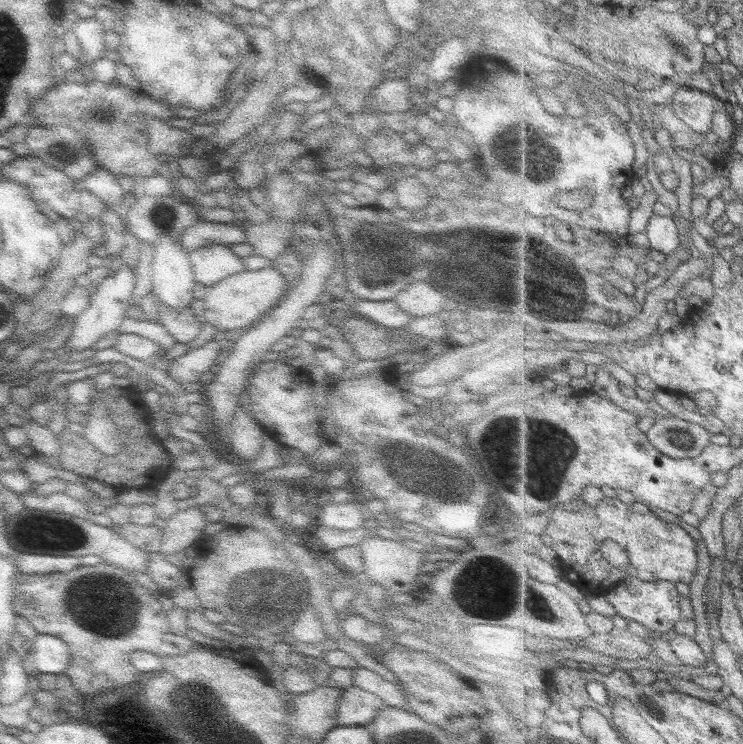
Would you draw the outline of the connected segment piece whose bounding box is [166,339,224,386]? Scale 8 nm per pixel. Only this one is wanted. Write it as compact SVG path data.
M210 340L200 348L187 351L172 360L166 373L182 385L199 381L201 376L223 358L222 347L217 340Z

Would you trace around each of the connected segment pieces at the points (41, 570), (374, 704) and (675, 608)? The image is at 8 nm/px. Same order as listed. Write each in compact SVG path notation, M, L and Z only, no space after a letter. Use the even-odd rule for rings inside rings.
M28 554L17 556L18 570L26 576L38 576L57 572L68 572L81 565L80 558L74 555Z
M352 686L343 693L338 704L337 724L339 727L356 727L373 721L388 707L384 699L358 686Z
M628 576L619 586L606 593L609 601L618 609L618 617L626 621L636 621L665 635L674 633L674 626L682 620L682 606L680 606L681 592L679 584L670 581L648 582L638 576ZM636 588L637 592L632 592Z

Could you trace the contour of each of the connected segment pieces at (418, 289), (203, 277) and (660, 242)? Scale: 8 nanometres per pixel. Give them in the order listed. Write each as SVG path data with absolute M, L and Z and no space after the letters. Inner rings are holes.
M416 280L406 290L397 293L394 299L403 312L414 314L414 317L431 316L440 313L450 307L452 302L446 300L440 290L436 290L432 284Z
M209 245L190 253L195 281L213 287L228 276L246 271L244 259L233 251L227 245Z
M654 216L647 231L650 242L652 242L652 248L666 256L675 254L683 244L681 231L678 230L678 227L674 218Z

